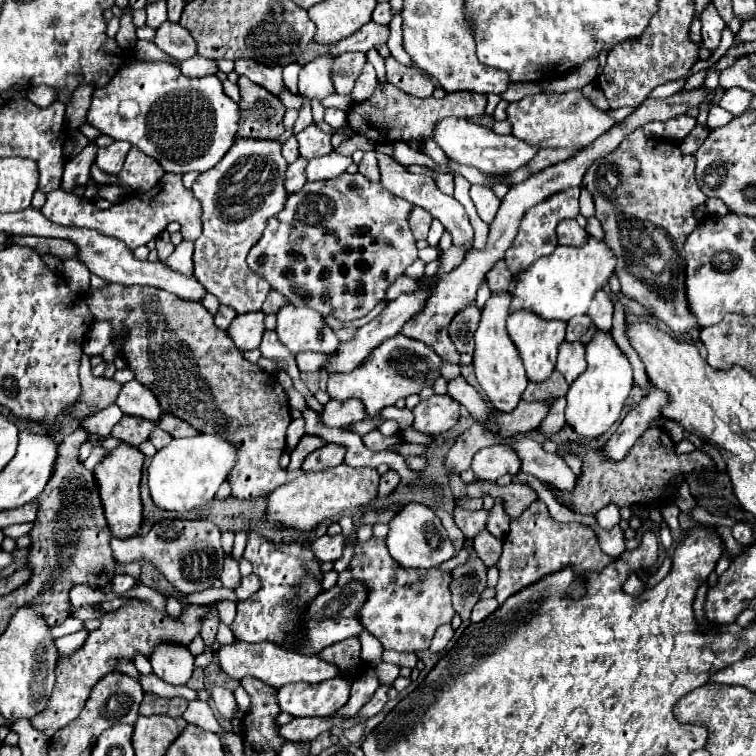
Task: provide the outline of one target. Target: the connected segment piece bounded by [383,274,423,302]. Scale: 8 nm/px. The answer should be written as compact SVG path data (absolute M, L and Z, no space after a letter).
M399 276L393 284L391 284L391 288L387 290L387 294L385 294L385 302L391 302L391 300L395 300L399 294L413 294L413 292L417 292L419 288L421 288L423 284L419 282L419 280L413 280L413 278L409 278L409 276Z

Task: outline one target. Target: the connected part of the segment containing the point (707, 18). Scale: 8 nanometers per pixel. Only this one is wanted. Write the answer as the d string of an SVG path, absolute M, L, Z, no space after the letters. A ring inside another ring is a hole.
M711 4L711 8L707 8L707 12L703 12L701 22L703 22L703 46L709 52L715 52L721 42L721 32L725 30L725 22L721 20L721 16L717 14L713 4Z

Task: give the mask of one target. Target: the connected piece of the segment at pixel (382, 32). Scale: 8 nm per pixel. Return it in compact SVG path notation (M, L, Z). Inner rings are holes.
M369 22L365 24L359 32L355 32L353 36L337 42L337 44L331 44L327 54L329 56L339 56L347 50L361 50L361 52L367 52L371 50L375 44L381 44L381 42L387 42L389 38L389 28L387 26L379 26L375 22Z

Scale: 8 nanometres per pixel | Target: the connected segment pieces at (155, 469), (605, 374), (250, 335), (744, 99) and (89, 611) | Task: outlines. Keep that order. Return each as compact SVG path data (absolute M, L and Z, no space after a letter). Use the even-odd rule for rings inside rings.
M199 434L193 438L175 438L169 446L157 450L147 472L149 472L149 494L157 508L169 512L185 512L201 508L213 500L219 486L235 466L235 446L221 440L215 434Z
M597 330L593 340L585 346L587 350L587 370L571 384L567 392L565 418L567 424L583 438L603 436L619 418L625 398L633 386L633 372L627 356L619 350L609 332Z
M251 312L251 314L241 314L237 316L227 334L233 338L235 346L245 352L245 350L255 350L261 344L263 332L265 332L265 314L263 312Z
M729 88L723 92L719 106L725 108L727 112L731 112L733 116L739 116L747 110L749 100L751 100L751 92L743 92L741 88Z
M69 606L69 616L75 616L79 620L91 620L91 618L99 618L103 612L97 612L95 606L83 606L83 608L73 608Z

